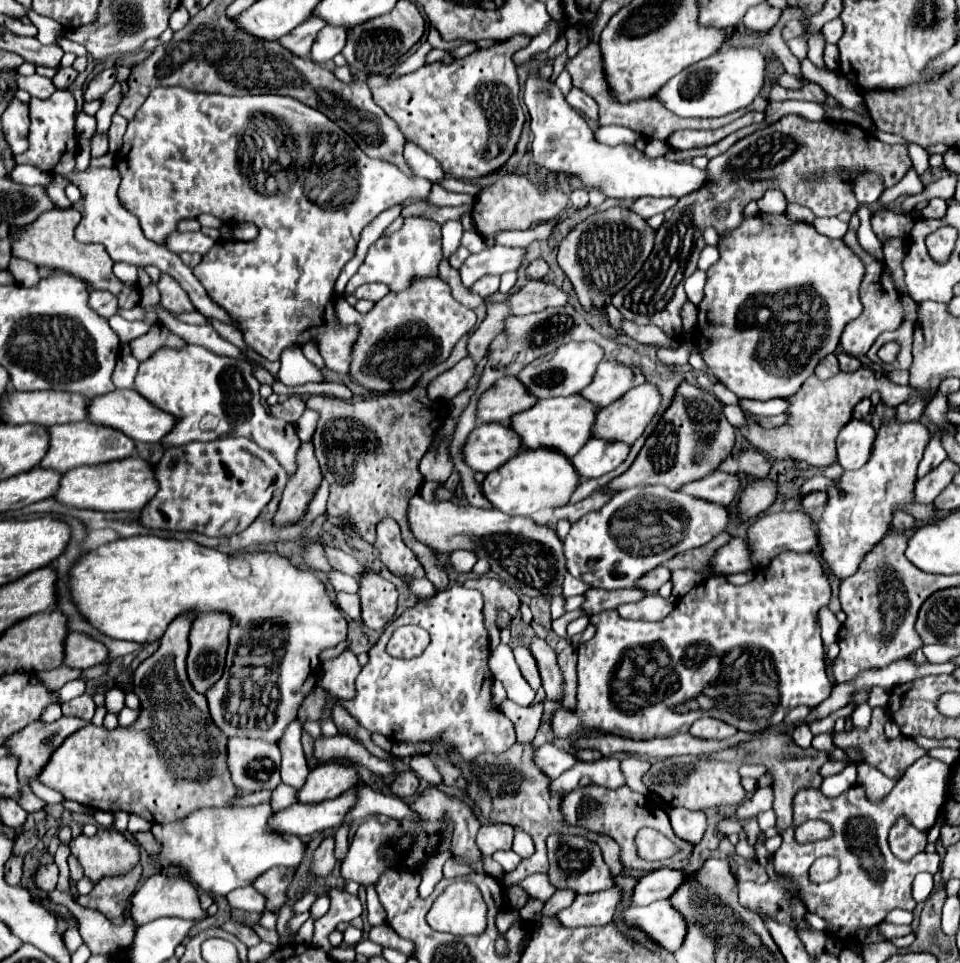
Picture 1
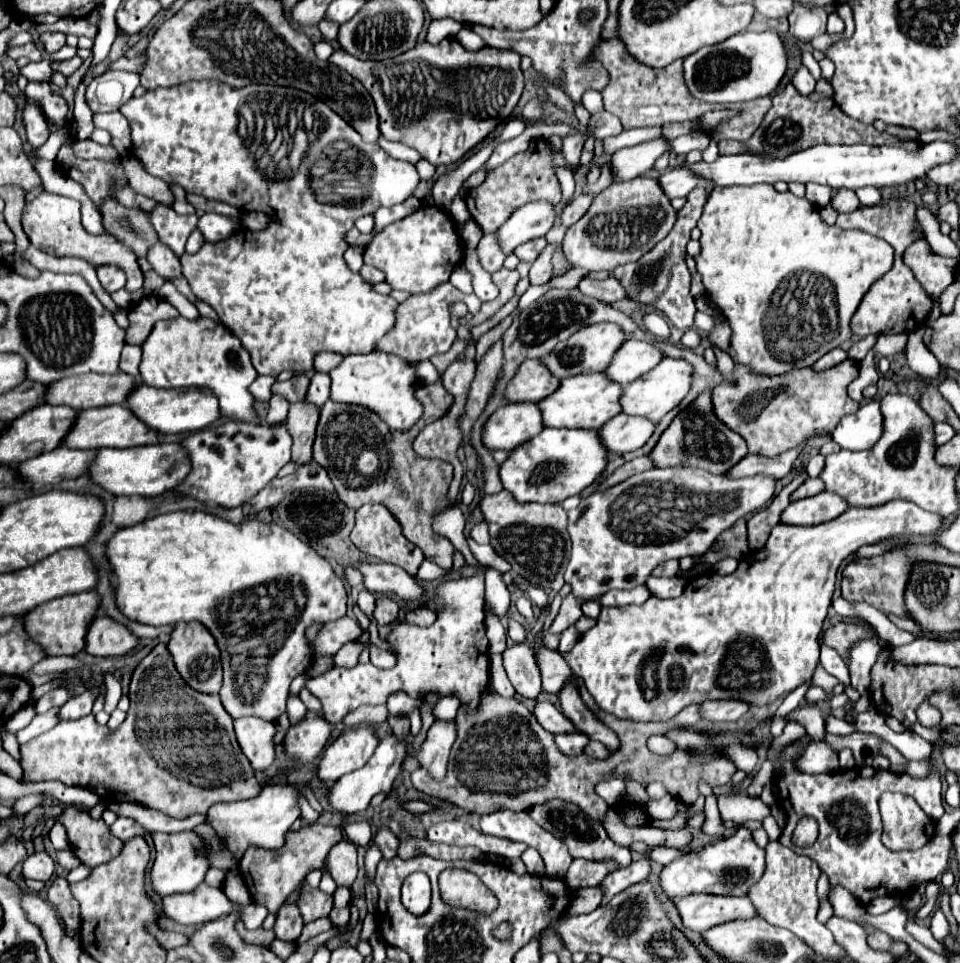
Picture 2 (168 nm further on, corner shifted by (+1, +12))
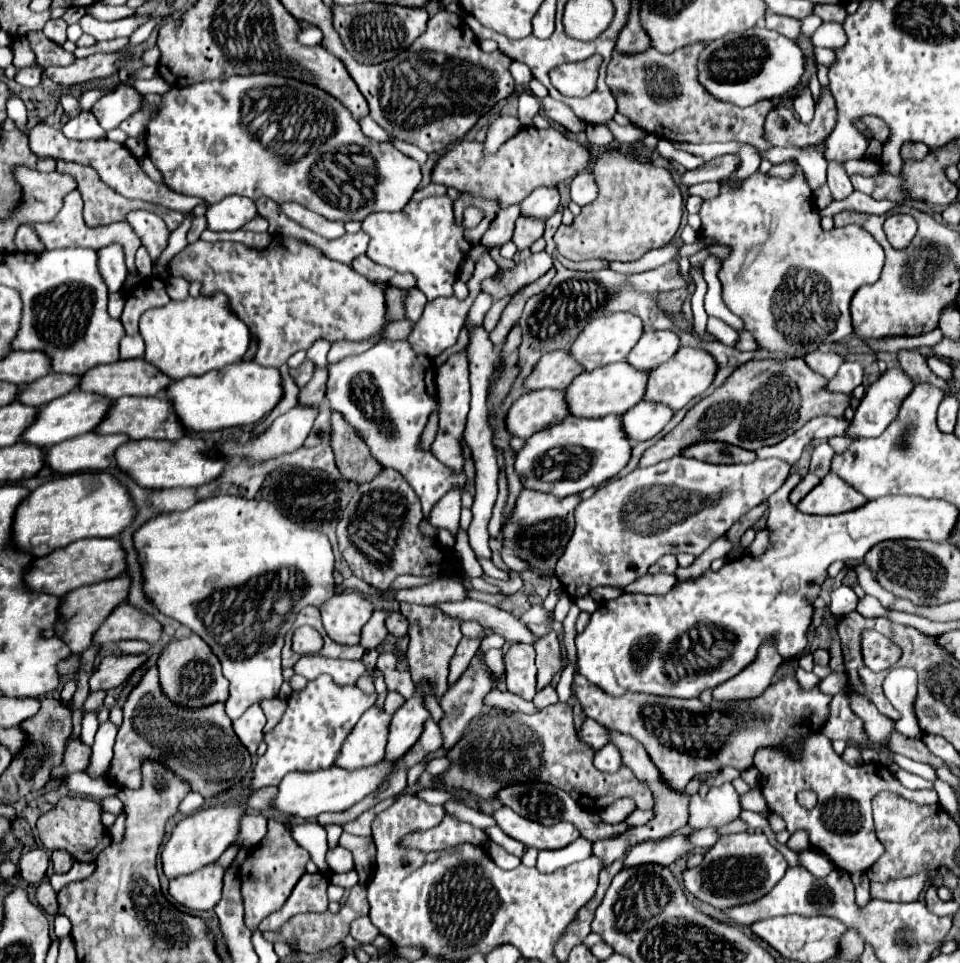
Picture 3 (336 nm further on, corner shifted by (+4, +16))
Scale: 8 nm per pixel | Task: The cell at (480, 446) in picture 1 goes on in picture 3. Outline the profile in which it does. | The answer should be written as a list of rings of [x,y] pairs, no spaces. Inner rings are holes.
[[[534,390],[512,404],[506,426],[514,436],[526,440],[536,432],[562,422],[568,414],[564,390]]]

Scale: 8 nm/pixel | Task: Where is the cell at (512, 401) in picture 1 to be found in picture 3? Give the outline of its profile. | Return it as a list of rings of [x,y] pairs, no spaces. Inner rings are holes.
[[[554,350],[540,358],[534,372],[526,378],[524,386],[528,390],[556,388],[566,390],[576,376],[584,372],[584,366],[578,364],[566,350]]]

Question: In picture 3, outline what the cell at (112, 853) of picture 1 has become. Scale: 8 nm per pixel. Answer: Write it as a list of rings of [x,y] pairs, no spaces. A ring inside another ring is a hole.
[[[64,796],[50,812],[38,818],[36,828],[46,850],[66,850],[76,862],[96,862],[98,854],[106,846],[110,846],[110,834],[100,822],[100,816],[102,816],[100,802],[82,796]]]

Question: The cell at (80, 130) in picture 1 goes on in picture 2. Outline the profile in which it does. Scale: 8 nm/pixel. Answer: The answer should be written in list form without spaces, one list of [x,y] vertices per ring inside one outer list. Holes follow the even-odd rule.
[[[121,112],[93,114],[93,124],[97,128],[105,128],[111,134],[111,146],[123,156],[129,154],[129,124]]]

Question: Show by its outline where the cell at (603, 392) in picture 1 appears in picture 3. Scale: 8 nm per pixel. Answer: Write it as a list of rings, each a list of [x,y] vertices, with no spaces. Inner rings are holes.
[[[648,330],[642,334],[642,340],[638,340],[636,348],[630,350],[630,364],[634,368],[650,368],[654,370],[662,362],[674,356],[674,352],[680,348],[680,338],[672,330]]]

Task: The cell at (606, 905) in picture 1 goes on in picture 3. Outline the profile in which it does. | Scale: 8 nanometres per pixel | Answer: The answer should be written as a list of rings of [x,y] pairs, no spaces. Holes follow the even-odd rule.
[[[678,832],[678,834],[672,834],[672,836],[662,838],[662,840],[636,844],[626,854],[624,866],[648,864],[648,862],[670,866],[674,860],[678,860],[682,856],[688,856],[690,852],[692,852],[692,844],[688,840],[688,834],[686,832]]]

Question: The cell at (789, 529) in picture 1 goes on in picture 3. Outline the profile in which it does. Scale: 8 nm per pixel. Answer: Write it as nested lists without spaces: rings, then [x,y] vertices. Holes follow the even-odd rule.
[[[828,472],[820,484],[800,500],[798,510],[806,514],[842,514],[860,508],[866,502],[866,496],[846,484],[838,474]]]

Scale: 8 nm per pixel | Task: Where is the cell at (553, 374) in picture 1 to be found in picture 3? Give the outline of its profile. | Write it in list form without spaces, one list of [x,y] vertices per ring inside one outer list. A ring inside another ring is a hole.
[[[616,312],[610,316],[602,316],[598,320],[592,320],[578,336],[578,340],[568,348],[568,352],[586,368],[596,370],[600,366],[624,360],[628,352],[634,348],[634,344],[642,336],[642,320],[630,312]]]

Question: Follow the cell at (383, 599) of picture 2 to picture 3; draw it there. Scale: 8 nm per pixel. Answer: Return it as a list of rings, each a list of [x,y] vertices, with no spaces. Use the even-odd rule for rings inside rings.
[[[392,612],[386,620],[386,626],[392,636],[398,636],[398,638],[408,636],[408,620],[400,612]]]

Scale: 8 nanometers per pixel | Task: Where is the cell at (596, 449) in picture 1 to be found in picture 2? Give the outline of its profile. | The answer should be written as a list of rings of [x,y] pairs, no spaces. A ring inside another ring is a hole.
[[[617,414],[597,430],[603,448],[609,454],[625,454],[641,448],[655,430],[655,422],[639,416]]]

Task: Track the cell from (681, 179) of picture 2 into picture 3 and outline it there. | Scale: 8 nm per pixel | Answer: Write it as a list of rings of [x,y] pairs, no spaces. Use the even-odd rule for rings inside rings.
[[[726,154],[726,156],[718,156],[710,162],[704,162],[702,166],[698,166],[696,170],[690,170],[690,172],[684,172],[682,174],[682,182],[686,186],[692,186],[692,184],[700,184],[700,182],[708,182],[708,180],[726,180],[730,178],[740,166],[740,158],[734,156],[734,154]]]

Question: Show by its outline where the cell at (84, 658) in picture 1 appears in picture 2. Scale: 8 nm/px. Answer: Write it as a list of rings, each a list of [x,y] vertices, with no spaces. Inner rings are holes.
[[[97,614],[89,628],[87,628],[87,636],[85,636],[85,652],[97,652],[91,656],[123,656],[127,652],[131,652],[137,646],[137,638],[121,624],[117,624],[115,620]]]

